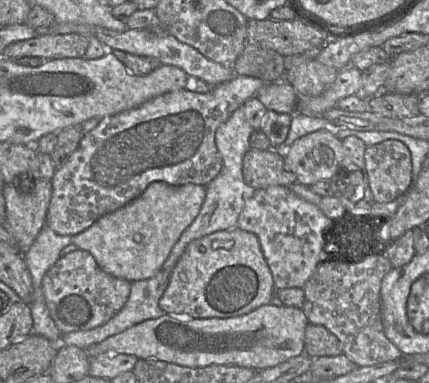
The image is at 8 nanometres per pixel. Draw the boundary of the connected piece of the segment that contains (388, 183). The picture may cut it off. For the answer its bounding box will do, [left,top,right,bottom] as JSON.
[364,140,412,202]

